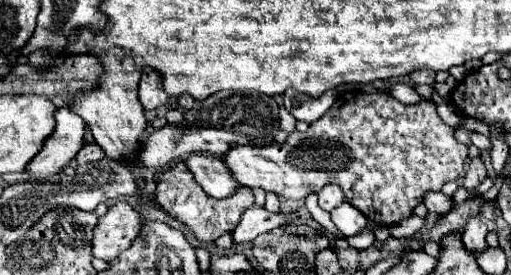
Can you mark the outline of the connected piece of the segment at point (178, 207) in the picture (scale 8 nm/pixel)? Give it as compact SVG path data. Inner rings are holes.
M175 163L167 171L163 171L159 177L157 201L163 205L163 209L173 219L185 223L191 229L191 233L197 237L199 243L211 243L217 237L221 237L223 233L233 231L235 225L239 225L239 217L245 213L245 209L249 209L249 205L255 203L255 197L249 187L239 187L233 195L229 195L225 199L213 199L207 193L203 193L203 189L199 189L199 185L191 177L191 173L187 173L187 169L183 169L183 163Z

